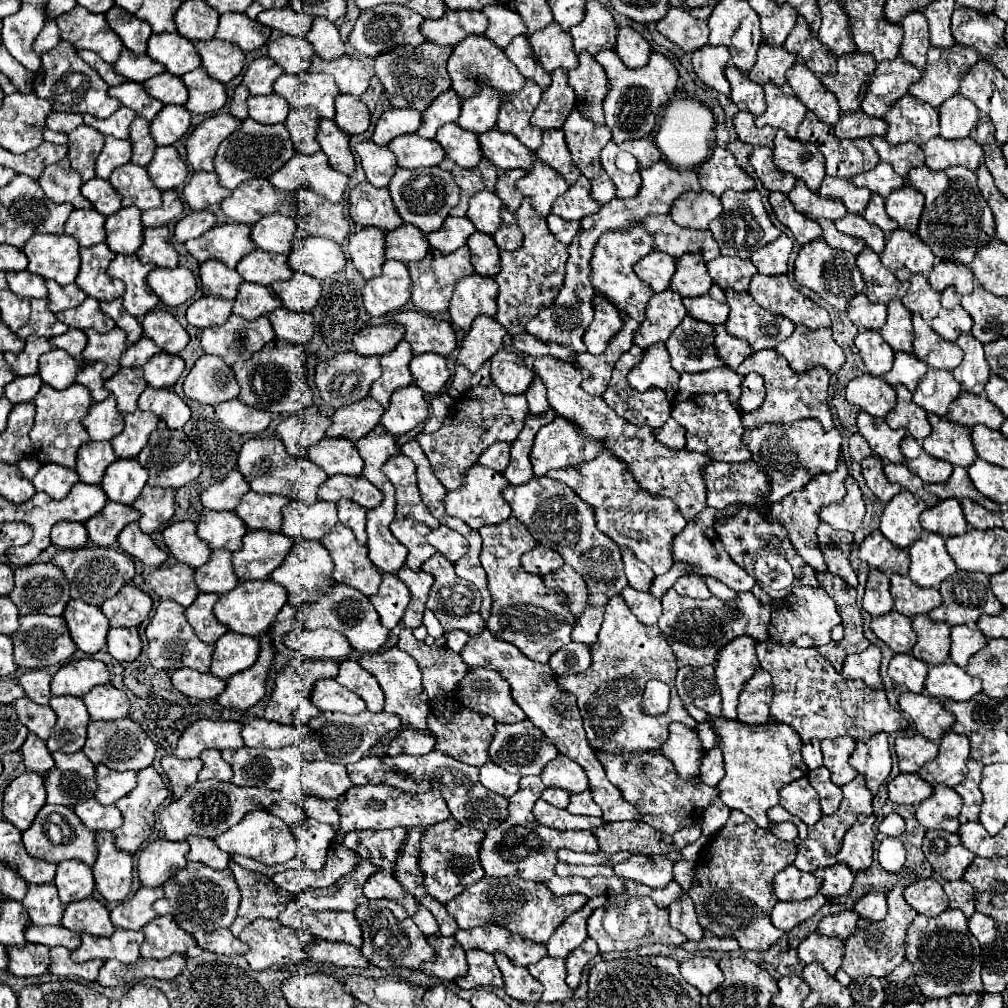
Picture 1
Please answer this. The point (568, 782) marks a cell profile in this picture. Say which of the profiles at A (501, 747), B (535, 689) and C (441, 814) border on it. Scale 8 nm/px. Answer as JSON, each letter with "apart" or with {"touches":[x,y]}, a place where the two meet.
{"A":{"touches":[548,763]},"B":{"touches":[580,766]},"C":"apart"}

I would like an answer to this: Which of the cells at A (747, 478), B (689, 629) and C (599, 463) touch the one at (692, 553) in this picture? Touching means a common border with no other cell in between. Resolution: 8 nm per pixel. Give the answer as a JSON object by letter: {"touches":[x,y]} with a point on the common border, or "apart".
{"A":{"touches":[727,506]},"B":{"touches":[743,590]},"C":{"touches":[674,539]}}

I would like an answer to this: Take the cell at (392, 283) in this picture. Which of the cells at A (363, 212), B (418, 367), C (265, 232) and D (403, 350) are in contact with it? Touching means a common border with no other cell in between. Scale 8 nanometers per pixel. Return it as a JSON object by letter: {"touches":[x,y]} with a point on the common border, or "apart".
{"A":"apart","B":"apart","C":"apart","D":"apart"}

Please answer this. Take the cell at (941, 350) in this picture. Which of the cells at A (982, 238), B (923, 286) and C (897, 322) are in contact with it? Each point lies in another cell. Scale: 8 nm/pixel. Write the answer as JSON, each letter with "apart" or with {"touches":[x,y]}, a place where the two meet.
{"A":"apart","B":{"touches":[921,317]},"C":{"touches":[913,333]}}

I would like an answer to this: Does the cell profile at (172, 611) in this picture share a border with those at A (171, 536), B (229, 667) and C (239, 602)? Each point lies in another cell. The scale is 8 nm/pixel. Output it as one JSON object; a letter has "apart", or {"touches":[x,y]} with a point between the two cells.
{"A":"apart","B":{"touches":[211,657]},"C":"apart"}

